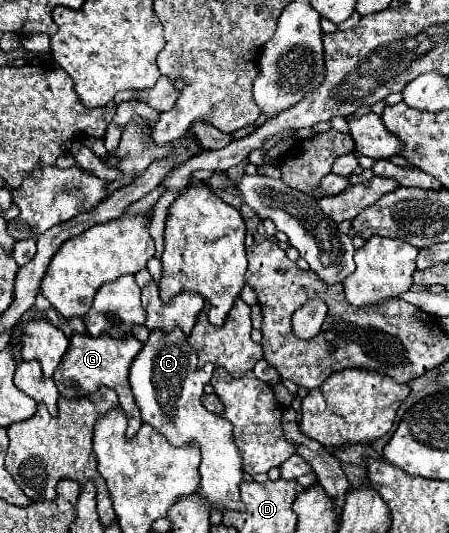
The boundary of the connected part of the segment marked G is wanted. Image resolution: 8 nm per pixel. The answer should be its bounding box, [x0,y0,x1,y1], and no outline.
[53,333,141,439]

